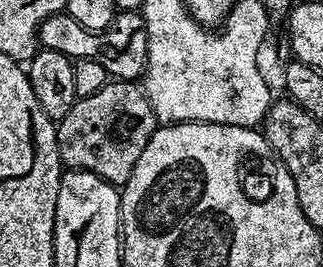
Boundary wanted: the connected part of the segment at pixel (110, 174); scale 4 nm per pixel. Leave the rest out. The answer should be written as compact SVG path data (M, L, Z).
M109 80L94 96L79 99L65 118L59 119L56 139L60 160L73 170L89 170L122 188L142 156L142 148L155 132L158 121L143 89L132 80Z

